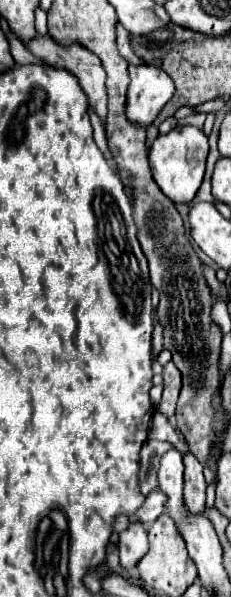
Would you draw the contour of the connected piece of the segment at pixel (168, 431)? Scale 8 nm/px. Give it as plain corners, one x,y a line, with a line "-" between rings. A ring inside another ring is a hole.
156,413
152,417
152,425
150,425
150,439
158,439
158,441
170,441
176,449
182,449
182,453
188,449
186,441
180,441
174,427
168,423
168,419
160,413

